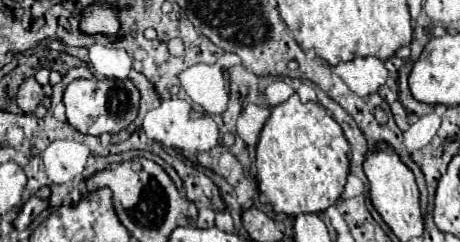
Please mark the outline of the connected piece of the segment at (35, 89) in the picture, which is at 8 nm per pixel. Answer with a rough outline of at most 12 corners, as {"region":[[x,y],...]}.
{"region":[[28,77],[16,93],[24,113],[36,111],[44,91]]}

